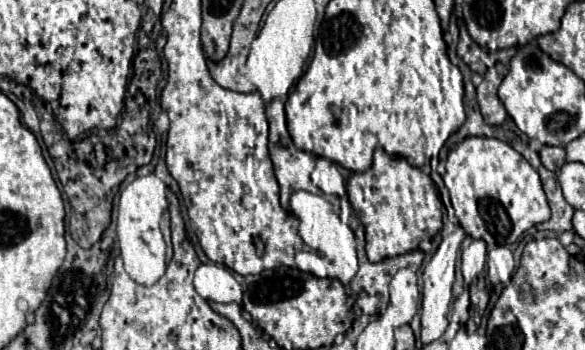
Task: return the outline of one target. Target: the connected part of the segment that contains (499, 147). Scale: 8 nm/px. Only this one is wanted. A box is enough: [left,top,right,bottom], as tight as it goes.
[442,136,550,248]

